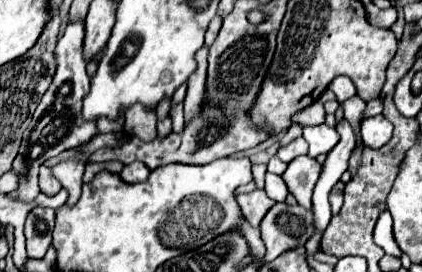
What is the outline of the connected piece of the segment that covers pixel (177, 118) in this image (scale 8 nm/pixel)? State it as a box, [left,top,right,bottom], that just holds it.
[169,103,185,133]

